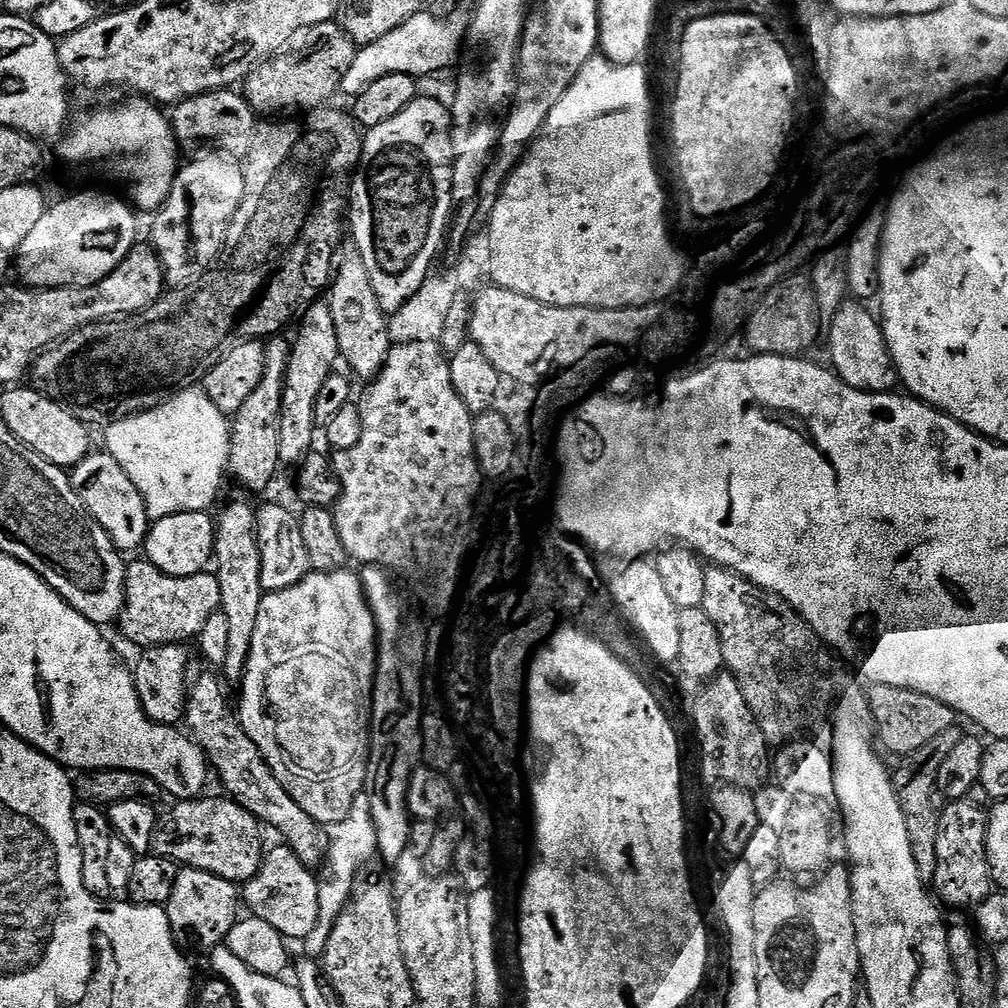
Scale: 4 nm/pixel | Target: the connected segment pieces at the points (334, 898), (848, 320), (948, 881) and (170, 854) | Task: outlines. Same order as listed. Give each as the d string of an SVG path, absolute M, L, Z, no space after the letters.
M353 810L349 812L348 817L340 824L331 825L329 834L326 836L326 856L328 860L328 877L325 880L321 879L318 883L318 914L320 920L316 924L315 930L302 942L302 948L305 948L305 953L308 954L320 954L323 953L326 942L328 941L328 931L332 929L333 924L336 923L336 919L342 914L342 910L348 905L350 899L350 889L353 887L356 875L360 872L360 863L367 858L368 855L373 855L374 844L370 839L370 833L372 832L372 816L367 810Z
M848 298L833 314L832 325L828 328L830 367L838 379L846 382L846 386L863 392L892 392L898 384L896 369L888 357L877 317L873 313L871 316L863 307L867 308L863 303Z
M952 798L947 803L945 808L939 809L936 821L936 869L930 884L934 892L936 887L935 895L941 901L971 905L994 888L984 845L988 837L988 812L980 809L972 798Z
M208 795L173 803L176 805L156 821L152 848L155 855L164 856L177 865L197 868L243 886L258 874L266 855L265 845L260 845L258 821L235 800L219 800Z

